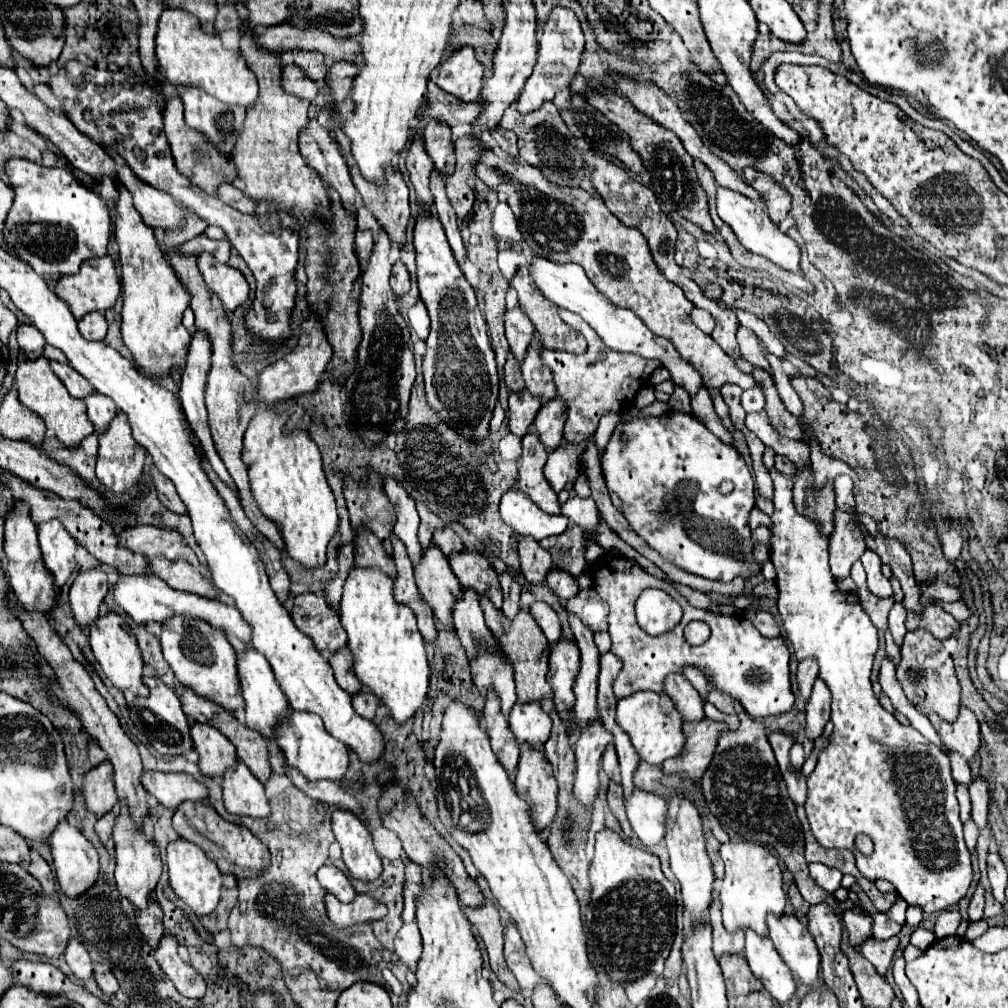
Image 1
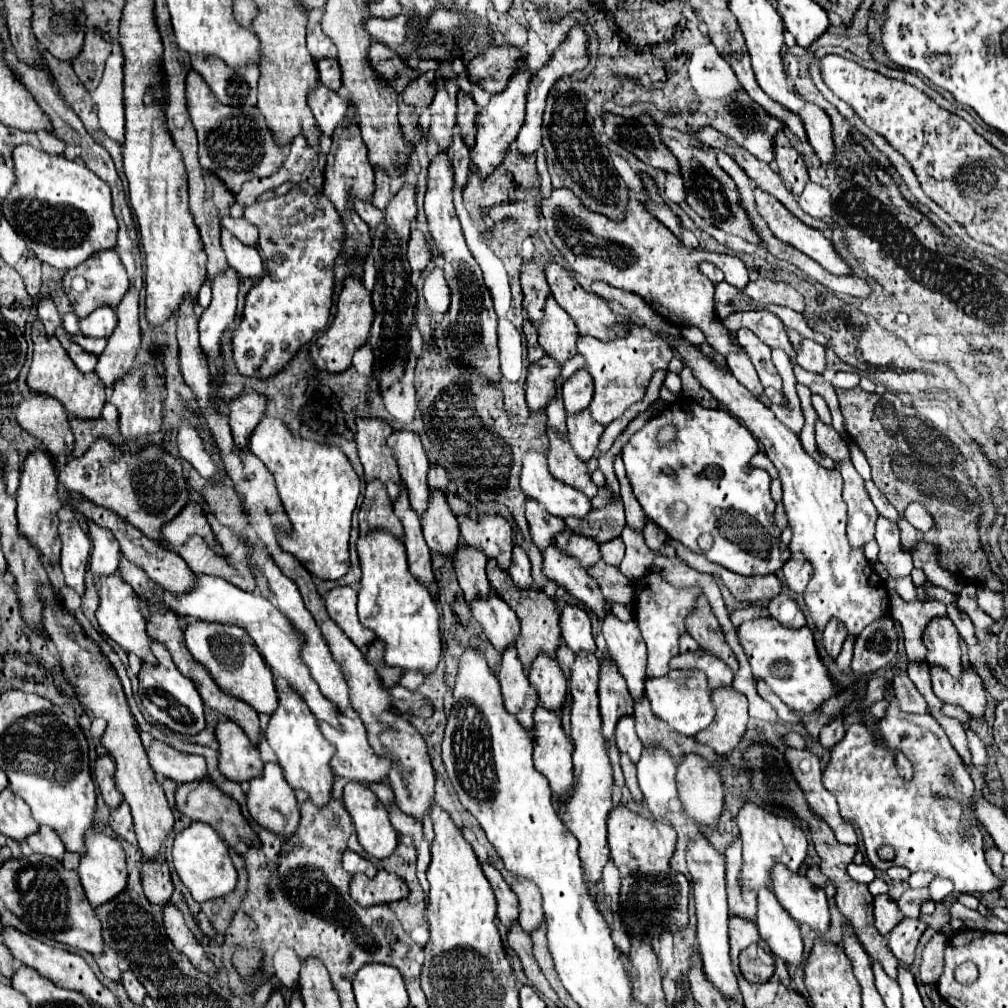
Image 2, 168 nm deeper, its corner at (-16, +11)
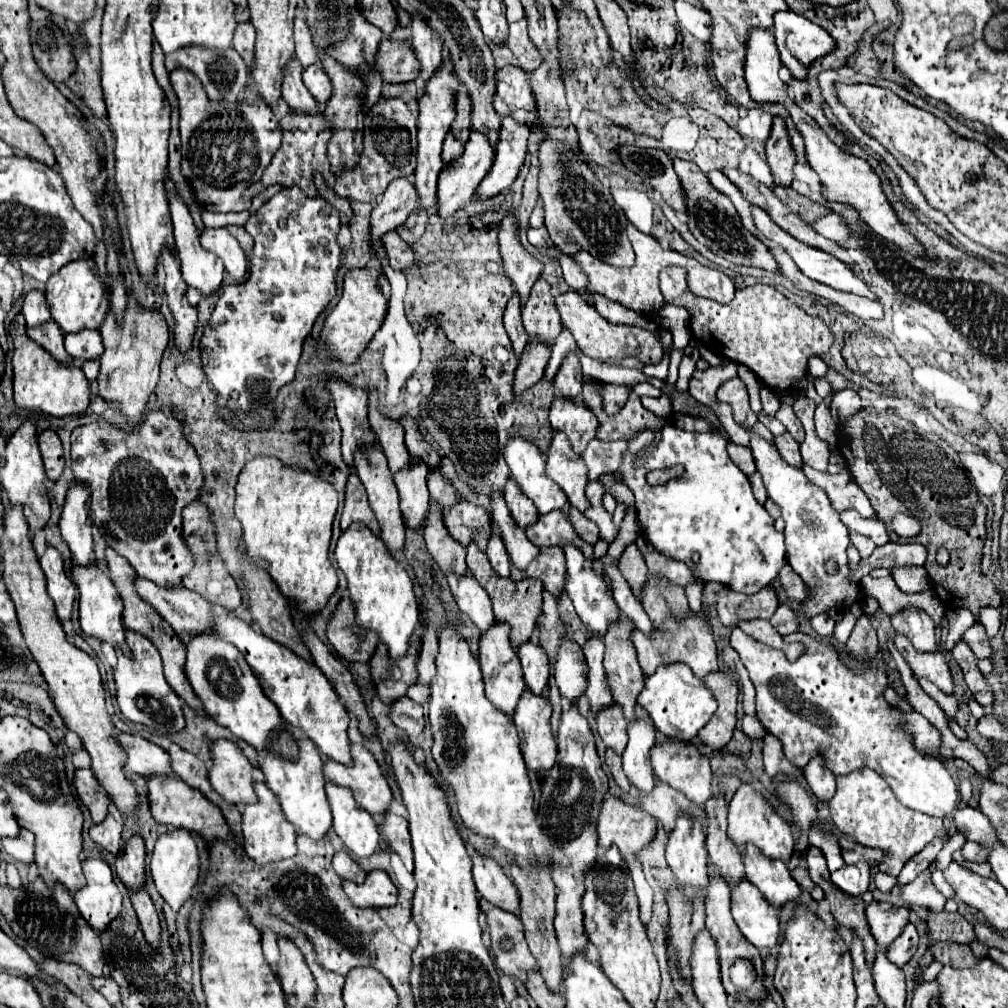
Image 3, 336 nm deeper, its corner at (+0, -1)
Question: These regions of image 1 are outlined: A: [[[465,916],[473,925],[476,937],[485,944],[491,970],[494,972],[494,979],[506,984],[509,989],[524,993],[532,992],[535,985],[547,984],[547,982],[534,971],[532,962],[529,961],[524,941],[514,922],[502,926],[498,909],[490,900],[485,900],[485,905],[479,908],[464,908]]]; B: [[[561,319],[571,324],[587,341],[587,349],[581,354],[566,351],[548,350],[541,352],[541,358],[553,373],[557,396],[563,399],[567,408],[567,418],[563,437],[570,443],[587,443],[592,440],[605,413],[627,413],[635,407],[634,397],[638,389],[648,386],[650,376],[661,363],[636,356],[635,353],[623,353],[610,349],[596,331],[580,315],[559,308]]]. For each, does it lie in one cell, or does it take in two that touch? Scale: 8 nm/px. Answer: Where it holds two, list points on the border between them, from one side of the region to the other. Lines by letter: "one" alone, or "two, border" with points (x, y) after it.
A: two, border (505, 927), (503, 929), (502, 953), (506, 966), (516, 979), (519, 989)
B: one

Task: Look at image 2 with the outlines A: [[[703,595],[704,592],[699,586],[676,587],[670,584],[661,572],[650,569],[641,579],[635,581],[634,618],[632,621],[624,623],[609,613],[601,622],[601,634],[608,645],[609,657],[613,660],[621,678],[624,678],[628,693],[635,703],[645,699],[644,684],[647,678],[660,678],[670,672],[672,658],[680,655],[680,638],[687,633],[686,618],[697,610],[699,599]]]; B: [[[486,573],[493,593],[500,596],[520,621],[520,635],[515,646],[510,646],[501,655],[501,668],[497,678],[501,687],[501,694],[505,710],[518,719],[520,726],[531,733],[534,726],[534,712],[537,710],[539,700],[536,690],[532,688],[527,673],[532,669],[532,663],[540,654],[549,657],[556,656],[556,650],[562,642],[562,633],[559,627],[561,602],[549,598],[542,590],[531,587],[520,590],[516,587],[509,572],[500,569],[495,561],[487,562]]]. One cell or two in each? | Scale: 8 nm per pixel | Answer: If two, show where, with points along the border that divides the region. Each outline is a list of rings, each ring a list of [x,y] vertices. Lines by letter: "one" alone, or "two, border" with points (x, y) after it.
A: two, border (632, 619), (638, 627), (646, 647), (645, 675), (647, 677)
B: two, border (515, 646), (517, 658), (527, 672)

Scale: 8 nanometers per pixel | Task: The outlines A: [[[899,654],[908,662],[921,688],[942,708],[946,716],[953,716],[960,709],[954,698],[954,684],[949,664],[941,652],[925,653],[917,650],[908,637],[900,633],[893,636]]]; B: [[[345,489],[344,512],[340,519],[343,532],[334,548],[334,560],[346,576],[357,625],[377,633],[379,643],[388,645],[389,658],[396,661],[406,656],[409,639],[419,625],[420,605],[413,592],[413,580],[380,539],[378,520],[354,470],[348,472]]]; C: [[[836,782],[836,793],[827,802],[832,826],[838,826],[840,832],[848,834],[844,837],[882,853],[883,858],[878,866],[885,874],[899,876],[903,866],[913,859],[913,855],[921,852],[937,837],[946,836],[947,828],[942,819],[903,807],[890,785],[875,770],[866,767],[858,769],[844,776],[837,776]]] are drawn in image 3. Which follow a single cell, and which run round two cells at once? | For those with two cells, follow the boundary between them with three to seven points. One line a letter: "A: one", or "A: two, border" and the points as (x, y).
A: two, border (918, 679), (922, 676), (927, 678), (944, 692), (952, 695)
B: two, border (342, 530), (352, 522), (360, 521), (378, 535)
C: one

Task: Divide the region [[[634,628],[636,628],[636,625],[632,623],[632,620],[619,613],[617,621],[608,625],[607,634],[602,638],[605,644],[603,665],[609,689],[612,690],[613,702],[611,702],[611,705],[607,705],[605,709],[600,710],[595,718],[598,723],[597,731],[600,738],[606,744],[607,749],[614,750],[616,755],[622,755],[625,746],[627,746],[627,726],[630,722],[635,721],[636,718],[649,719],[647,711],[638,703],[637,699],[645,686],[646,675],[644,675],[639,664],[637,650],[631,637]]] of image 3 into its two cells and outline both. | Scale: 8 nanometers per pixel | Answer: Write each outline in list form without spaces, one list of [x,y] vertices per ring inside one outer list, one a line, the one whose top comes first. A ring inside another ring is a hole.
[[[619,613],[617,621],[608,625],[607,634],[602,638],[605,644],[603,665],[609,689],[612,690],[613,701],[616,701],[623,710],[625,721],[629,722],[635,721],[636,718],[649,719],[647,711],[638,703],[637,699],[645,686],[646,675],[644,675],[639,664],[637,650],[631,637],[634,628],[636,628],[636,625],[632,623],[632,620]]]
[[[616,701],[611,702],[611,705],[600,710],[595,718],[598,734],[607,749],[614,750],[616,755],[622,755],[628,742],[627,726],[630,722],[625,721],[620,705]]]

